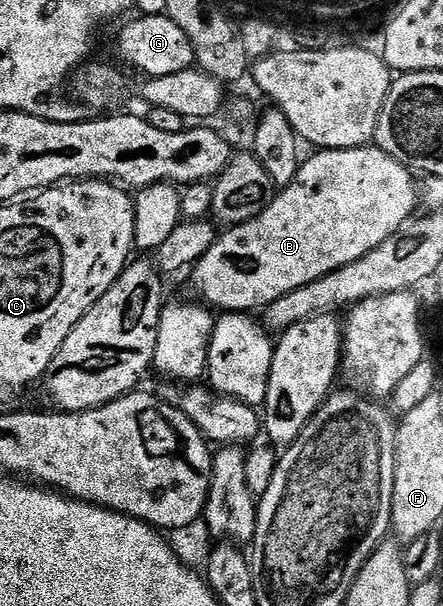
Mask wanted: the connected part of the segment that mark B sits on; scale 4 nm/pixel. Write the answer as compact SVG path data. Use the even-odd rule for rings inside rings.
M374 144L359 146L357 149L345 148L344 150L326 150L320 149L313 153L311 159L304 161L296 173L295 179L282 187L272 198L262 212L260 212L253 220L242 222L239 226L232 226L224 229L222 233L216 237L213 248L209 248L209 252L205 252L205 256L200 262L195 263L193 273L195 273L195 290L200 294L202 301L208 307L214 308L219 312L259 312L269 304L273 304L273 300L277 300L281 296L285 296L289 292L293 292L297 288L301 288L305 284L309 284L318 278L324 278L326 274L332 274L335 270L340 270L343 266L353 264L361 257L367 255L373 249L377 248L381 242L387 240L391 234L400 228L416 213L416 206L419 206L419 188L417 180L413 177L414 173L403 163L389 156L384 150Z

